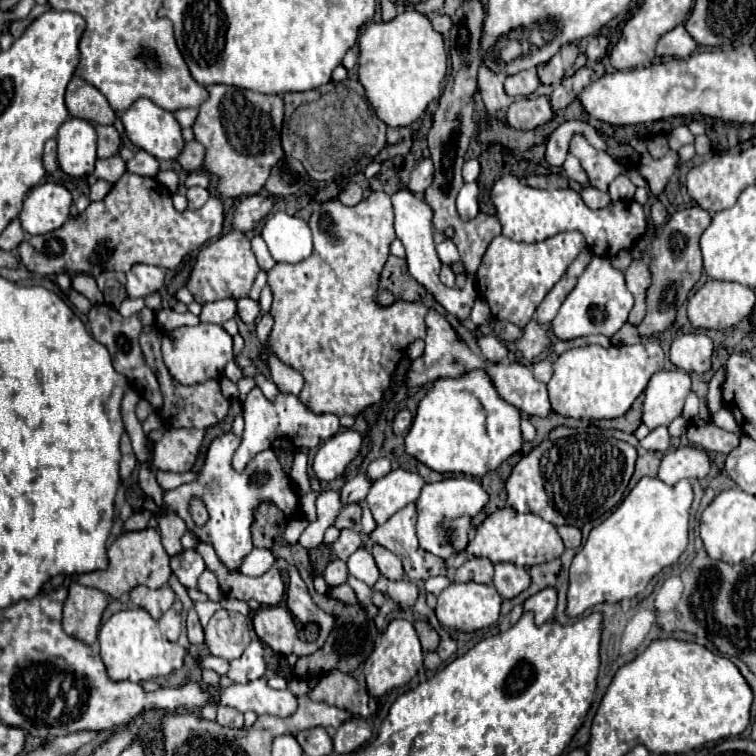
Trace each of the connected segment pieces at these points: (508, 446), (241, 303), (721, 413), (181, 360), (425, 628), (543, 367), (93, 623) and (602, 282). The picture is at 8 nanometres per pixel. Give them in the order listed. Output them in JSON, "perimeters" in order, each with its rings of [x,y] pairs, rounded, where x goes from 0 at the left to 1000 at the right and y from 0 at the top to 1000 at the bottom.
{"perimeters":[[[[623,491],[610,501],[581,501],[552,538],[536,578],[536,597],[578,626],[639,631],[689,594],[687,554],[687,541],[657,525],[639,491]]],[[[329,393],[313,396],[313,417],[319,419],[321,427],[337,427],[343,414],[345,414],[345,406],[343,406],[340,398],[335,398]]],[[[951,541],[948,546],[943,546],[943,549],[940,549],[940,557],[943,557],[948,565],[959,567],[959,570],[967,570],[967,573],[980,573],[980,567],[975,565],[975,560],[972,560],[970,549],[964,546],[964,541]]],[[[282,427],[237,433],[231,438],[216,440],[216,475],[224,493],[239,509],[258,509],[276,501],[292,501],[298,483],[308,478],[308,448],[292,430]]],[[[549,821],[549,835],[554,840],[554,848],[557,848],[557,856],[562,864],[567,861],[575,861],[578,853],[581,853],[581,840],[578,835],[565,824],[565,821]]],[[[708,478],[708,480],[705,480],[705,496],[708,496],[710,504],[724,507],[724,504],[729,501],[729,496],[731,496],[729,480],[726,480],[726,478]]],[[[94,771],[83,800],[83,835],[118,853],[126,853],[134,813],[142,798],[144,790],[136,782]]],[[[784,340],[771,364],[766,366],[761,382],[745,398],[737,419],[729,427],[729,435],[739,448],[761,448],[771,443],[808,446],[824,433],[835,409],[837,409],[837,390],[827,377],[827,361],[811,356],[806,343]]]]}

